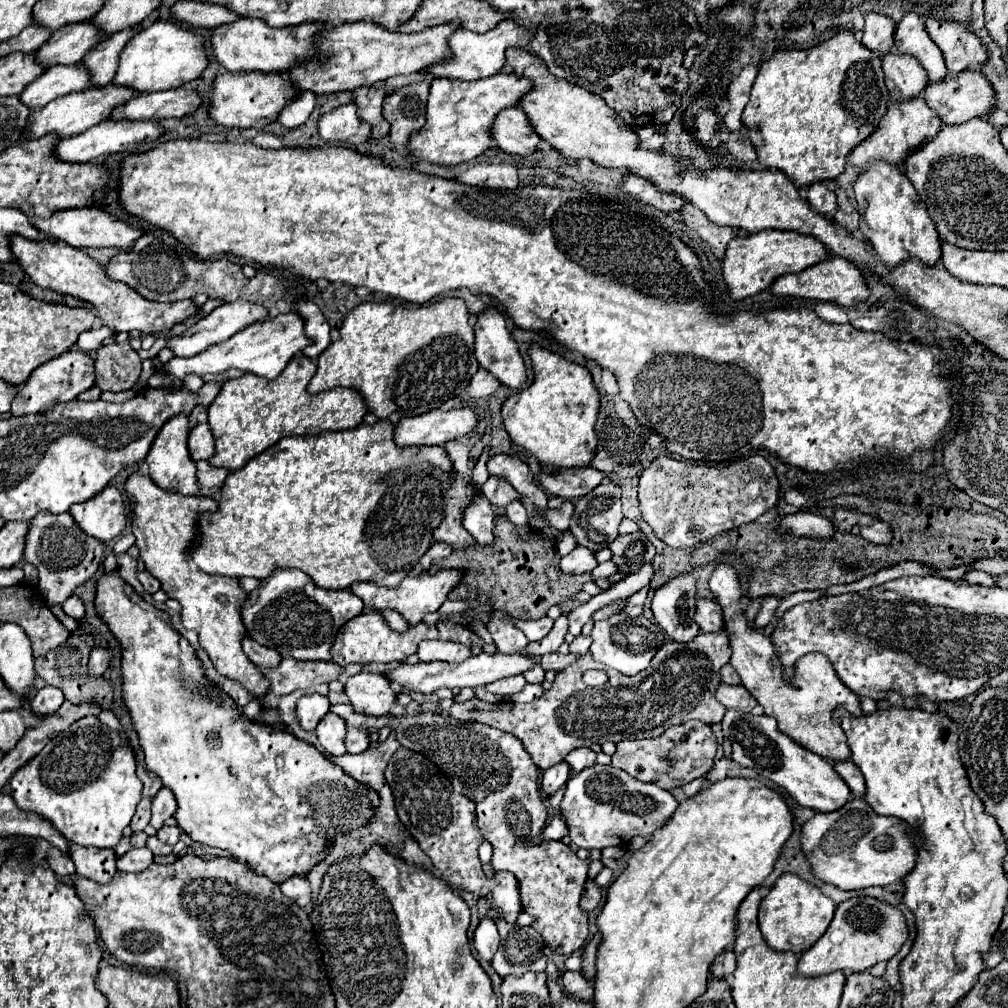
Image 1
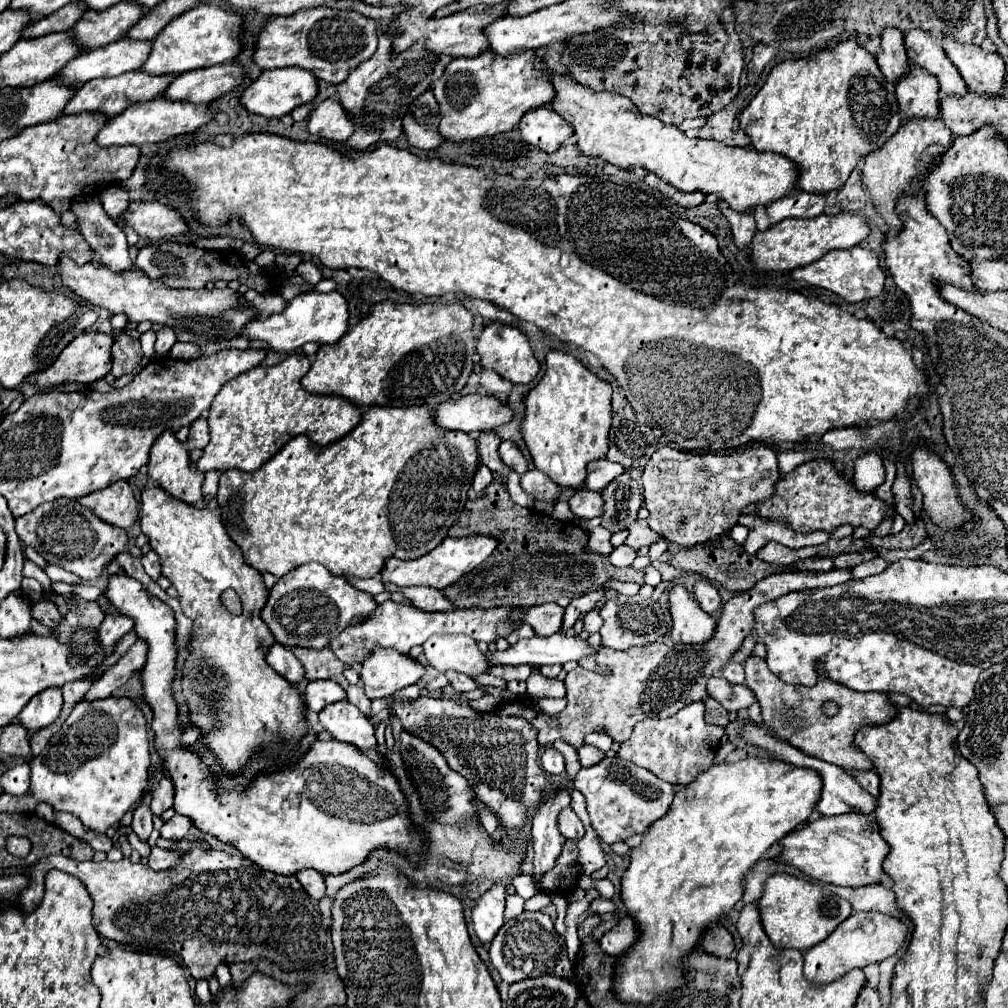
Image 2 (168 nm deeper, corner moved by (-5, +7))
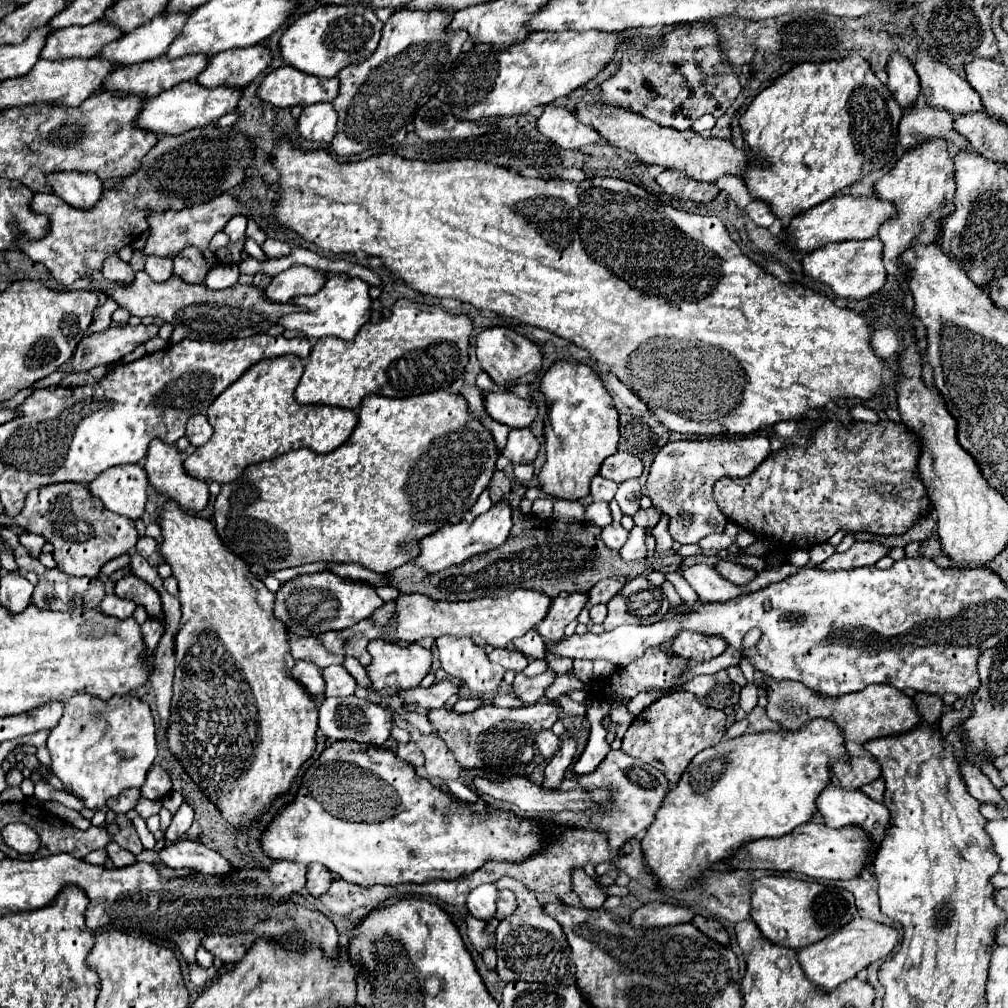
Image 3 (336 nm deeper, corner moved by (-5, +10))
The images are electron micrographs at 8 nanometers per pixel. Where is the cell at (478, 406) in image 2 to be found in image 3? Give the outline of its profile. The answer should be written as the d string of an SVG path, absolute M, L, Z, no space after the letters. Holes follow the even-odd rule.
M509 390L485 394L485 410L491 418L509 428L529 428L537 418L537 404L533 400L517 398Z

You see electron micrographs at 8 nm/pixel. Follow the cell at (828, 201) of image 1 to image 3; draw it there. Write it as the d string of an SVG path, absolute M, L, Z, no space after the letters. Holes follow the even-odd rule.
M753 200L751 204L747 204L745 206L745 214L757 224L757 226L763 226L763 228L769 228L777 218L773 216L773 212L771 212L771 208L765 204L765 202L761 202L761 200Z

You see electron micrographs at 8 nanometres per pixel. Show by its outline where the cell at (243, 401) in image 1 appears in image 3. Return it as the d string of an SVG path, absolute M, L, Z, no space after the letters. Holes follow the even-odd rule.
M279 356L251 366L239 382L233 382L209 406L207 416L215 430L213 438L185 458L185 472L199 480L227 484L237 480L247 466L293 448L311 448L317 454L329 454L347 442L357 426L357 414L333 406L299 406L293 398L299 374L303 374L303 362L297 356Z

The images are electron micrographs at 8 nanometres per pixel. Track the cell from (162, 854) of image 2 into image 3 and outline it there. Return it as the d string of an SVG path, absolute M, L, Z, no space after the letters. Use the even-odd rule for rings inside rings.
M195 840L173 842L171 846L165 846L157 858L169 868L195 868L211 876L225 876L233 872L233 866L221 854Z

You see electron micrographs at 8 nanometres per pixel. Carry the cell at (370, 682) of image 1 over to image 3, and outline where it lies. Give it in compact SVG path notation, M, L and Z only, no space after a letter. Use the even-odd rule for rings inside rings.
M383 638L369 642L369 654L373 656L371 666L367 666L373 690L385 686L395 688L415 688L431 670L431 648L425 648L417 642L409 646L397 646Z

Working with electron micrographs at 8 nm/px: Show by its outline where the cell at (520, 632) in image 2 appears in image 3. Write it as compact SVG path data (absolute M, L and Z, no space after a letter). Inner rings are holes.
M529 630L525 636L515 638L513 644L515 644L515 648L521 650L527 658L533 658L533 660L545 658L545 642L543 642L543 638L541 638L535 630Z

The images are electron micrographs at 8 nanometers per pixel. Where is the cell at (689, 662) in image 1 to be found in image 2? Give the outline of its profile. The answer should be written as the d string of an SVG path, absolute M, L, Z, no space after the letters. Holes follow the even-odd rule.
M831 569L827 573L821 571L787 571L779 575L769 575L761 579L749 591L743 591L729 599L723 605L723 613L717 621L717 633L705 645L673 645L667 647L665 643L651 643L647 647L635 647L627 651L613 651L609 647L601 647L597 653L597 665L607 665L611 673L607 677L597 675L595 671L587 671L583 667L573 669L565 679L567 689L567 707L557 715L547 715L535 703L527 699L515 699L499 703L495 713L497 715L515 715L525 717L537 729L537 741L541 747L553 747L557 739L563 739L569 745L579 749L587 733L597 733L603 729L613 741L623 743L631 737L635 723L649 719L649 717L673 717L685 705L707 701L705 685L707 679L719 673L721 667L733 657L733 653L741 647L743 639L753 631L755 625L755 609L761 603L769 603L793 591L805 589L821 589L831 585L841 585L851 579L851 571Z

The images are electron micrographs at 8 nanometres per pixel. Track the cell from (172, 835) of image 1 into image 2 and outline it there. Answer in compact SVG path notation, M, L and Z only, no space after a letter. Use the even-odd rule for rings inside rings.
M173 815L173 819L169 819L163 827L161 827L161 837L165 839L173 839L173 841L179 841L187 835L191 827L191 819L189 817L183 817L183 815Z

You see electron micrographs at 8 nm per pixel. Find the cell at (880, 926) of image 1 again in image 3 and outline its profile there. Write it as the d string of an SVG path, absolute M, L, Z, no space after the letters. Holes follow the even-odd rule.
M857 916L849 924L845 924L841 930L833 932L829 938L823 938L821 942L801 948L797 952L797 958L799 958L799 964L805 972L805 976L813 984L817 984L825 990L833 990L839 984L843 984L845 980L857 976L871 962L887 958L893 952L897 940L899 940L899 934L895 928Z

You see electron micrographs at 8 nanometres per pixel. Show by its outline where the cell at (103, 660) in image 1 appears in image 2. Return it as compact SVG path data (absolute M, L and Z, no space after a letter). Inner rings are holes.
M107 613L105 621L99 627L99 645L103 649L115 647L117 641L133 629L133 621L121 613Z

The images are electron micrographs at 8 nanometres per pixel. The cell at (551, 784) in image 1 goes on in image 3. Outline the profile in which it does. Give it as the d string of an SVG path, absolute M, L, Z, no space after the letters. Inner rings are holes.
M539 730L535 734L535 744L545 758L551 758L559 750L559 738L551 730Z

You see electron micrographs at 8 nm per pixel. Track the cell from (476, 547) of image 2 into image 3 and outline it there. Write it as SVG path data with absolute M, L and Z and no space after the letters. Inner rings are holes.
M501 500L497 504L493 504L489 508L489 512L477 516L471 522L457 522L457 526L445 526L445 530L437 530L437 534L429 534L429 538L425 538L425 542L421 542L421 552L419 556L413 560L417 566L425 568L427 572L441 572L453 564L461 564L465 560L469 560L475 554L481 552L489 552L497 546L501 546L511 530L513 522L511 522L511 506L509 502Z

